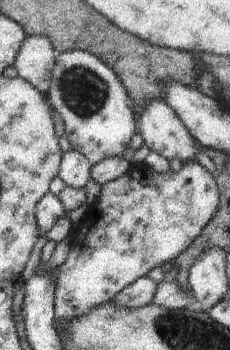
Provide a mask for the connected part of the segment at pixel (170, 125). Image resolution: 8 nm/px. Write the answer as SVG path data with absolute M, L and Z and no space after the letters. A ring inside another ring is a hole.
M164 100L148 101L136 111L136 132L148 150L167 161L176 158L181 163L196 161L199 148L174 111Z

